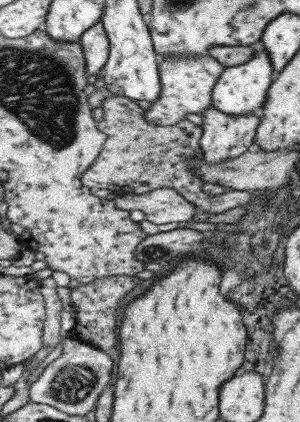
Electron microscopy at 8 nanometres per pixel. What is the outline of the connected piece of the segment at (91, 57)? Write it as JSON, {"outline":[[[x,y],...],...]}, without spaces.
{"outline":[[[101,20],[92,24],[88,30],[84,30],[78,42],[85,60],[85,74],[98,75],[106,62],[109,50],[108,37],[106,37]]]}

